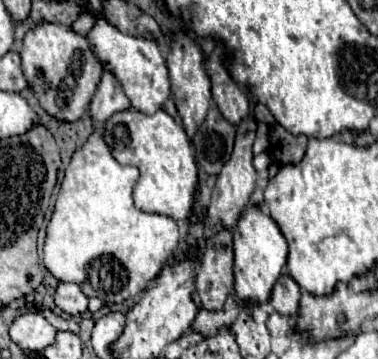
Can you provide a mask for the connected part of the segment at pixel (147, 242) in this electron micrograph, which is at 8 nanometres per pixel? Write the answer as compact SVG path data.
M104 69L90 103L96 131L82 149L74 153L66 167L44 243L44 267L58 281L76 283L86 297L100 297L106 303L122 303L144 293L164 265L172 261L180 241L174 219L144 213L134 207L132 189L140 173L136 167L120 165L102 139L104 121L128 107L130 101L122 91L120 81L116 81L112 71Z

